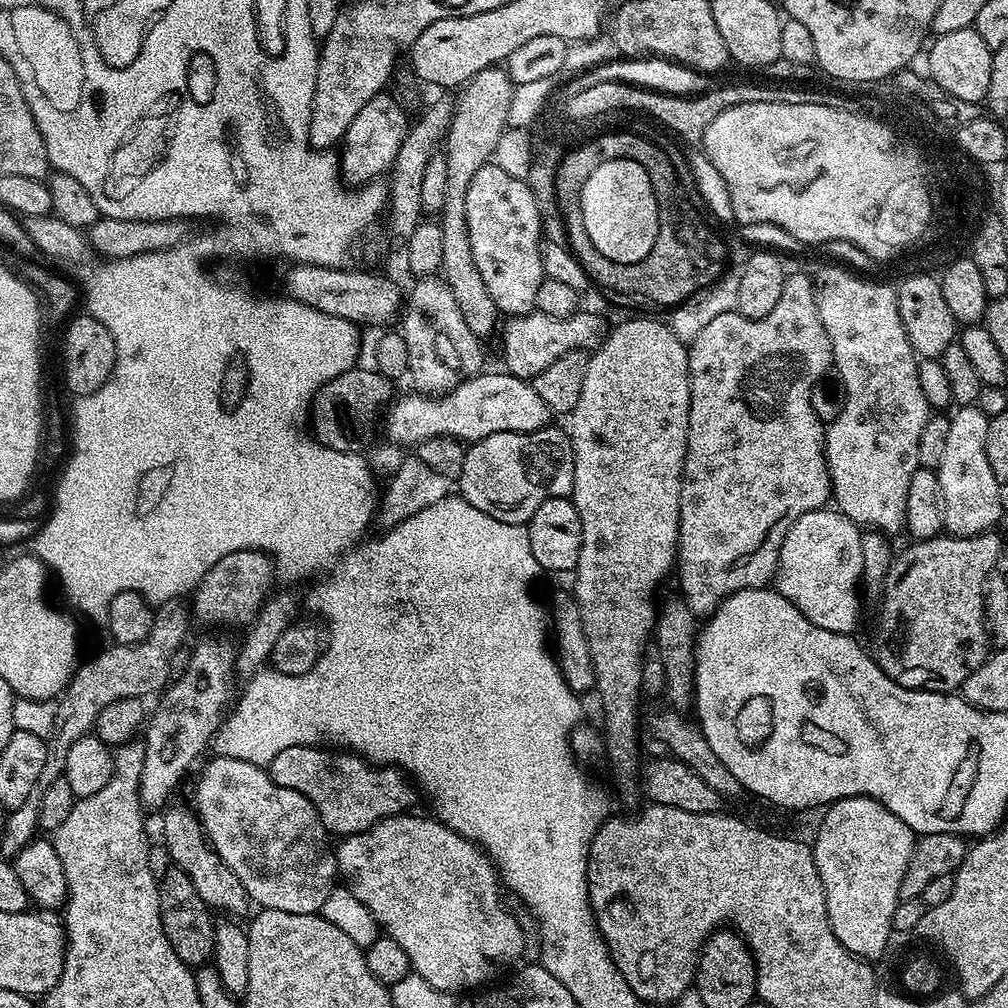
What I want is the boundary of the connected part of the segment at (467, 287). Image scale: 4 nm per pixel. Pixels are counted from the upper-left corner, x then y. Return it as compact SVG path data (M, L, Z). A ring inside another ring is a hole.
M493 66L474 74L474 78L459 89L460 97L455 97L452 121L442 141L442 154L446 158L446 202L438 214L442 230L442 266L439 275L444 284L450 286L450 294L454 294L458 310L462 310L462 322L466 322L473 334L481 338L487 338L492 331L492 335L497 331L502 314L498 306L494 306L494 298L490 298L486 282L482 282L482 274L478 274L478 266L474 266L474 250L470 250L470 230L466 226L466 190L470 190L474 174L478 174L478 170L482 170L482 166L495 157L498 138L502 138L509 127L513 87L512 79L503 67Z

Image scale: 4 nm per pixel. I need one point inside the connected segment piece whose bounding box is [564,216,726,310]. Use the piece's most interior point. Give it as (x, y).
(652, 281)

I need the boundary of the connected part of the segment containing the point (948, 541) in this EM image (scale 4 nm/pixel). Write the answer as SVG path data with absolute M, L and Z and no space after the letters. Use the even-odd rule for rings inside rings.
M989 530L981 532L978 536L953 536L941 534L929 540L918 540L909 543L909 548L904 553L897 555L892 561L890 570L884 579L884 586L879 593L880 613L876 616L876 648L874 647L874 659L876 665L895 682L907 688L916 688L919 692L946 692L955 693L966 682L966 678L990 655L990 633L984 619L984 581L987 580L992 568L998 562L1002 541L999 531Z

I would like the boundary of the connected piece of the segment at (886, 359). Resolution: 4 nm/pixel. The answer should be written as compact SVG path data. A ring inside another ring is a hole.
M820 268L814 272L814 287L816 289L816 305L818 318L822 318L822 326L826 330L826 338L830 338L832 347L832 363L835 375L844 384L846 390L846 406L842 406L842 414L834 418L827 425L824 434L824 453L828 463L828 473L832 483L831 499L836 500L835 507L846 518L850 518L857 526L868 530L875 530L881 534L901 531L906 518L906 490L910 490L910 478L914 478L914 470L921 467L918 458L918 438L922 434L922 426L926 426L930 409L926 402L926 394L922 394L922 386L918 386L918 357L910 346L910 338L906 338L906 328L902 326L902 318L898 315L898 298L895 287L890 283L879 284L876 280L863 280L844 268Z

